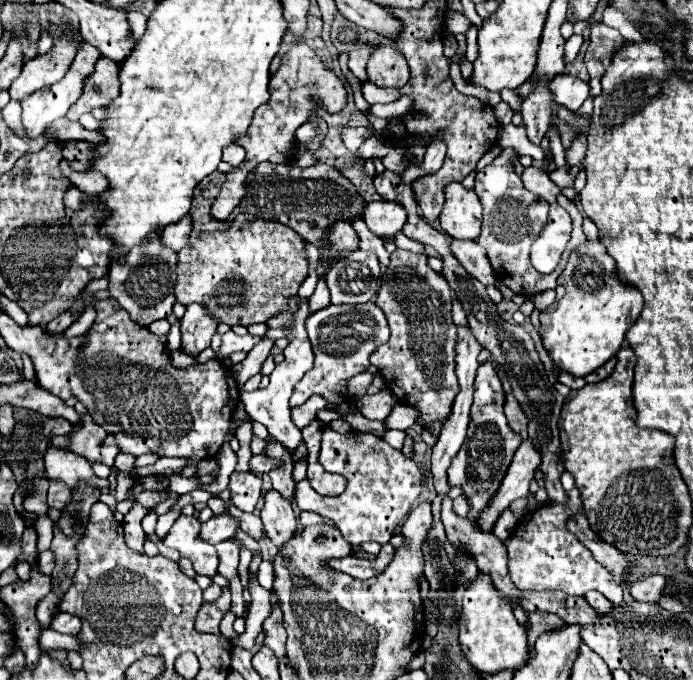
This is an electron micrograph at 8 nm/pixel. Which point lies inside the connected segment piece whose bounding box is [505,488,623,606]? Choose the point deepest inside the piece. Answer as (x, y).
(543, 555)

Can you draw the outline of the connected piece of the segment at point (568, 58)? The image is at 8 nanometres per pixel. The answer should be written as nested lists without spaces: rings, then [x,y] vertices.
[[[573,34],[573,36],[567,40],[567,44],[565,44],[565,56],[563,56],[565,64],[569,64],[569,62],[573,62],[573,60],[577,58],[581,44],[583,44],[583,36],[581,36],[581,34]]]

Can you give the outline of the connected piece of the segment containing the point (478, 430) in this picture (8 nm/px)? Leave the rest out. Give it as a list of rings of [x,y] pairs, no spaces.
[[[491,362],[479,364],[473,388],[475,394],[471,404],[471,424],[467,430],[467,438],[463,442],[463,448],[457,452],[453,464],[449,466],[447,476],[451,486],[463,488],[463,494],[471,502],[469,520],[475,522],[477,514],[487,506],[487,500],[495,494],[495,488],[499,488],[499,480],[503,478],[503,472],[507,472],[507,464],[511,464],[511,458],[521,444],[521,438],[511,430],[503,414],[505,390]]]

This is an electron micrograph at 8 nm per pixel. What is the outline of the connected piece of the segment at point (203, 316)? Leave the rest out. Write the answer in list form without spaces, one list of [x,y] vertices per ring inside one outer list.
[[[189,304],[181,318],[181,352],[197,356],[209,348],[215,328],[217,320],[211,320],[211,316],[203,312],[201,304]]]

